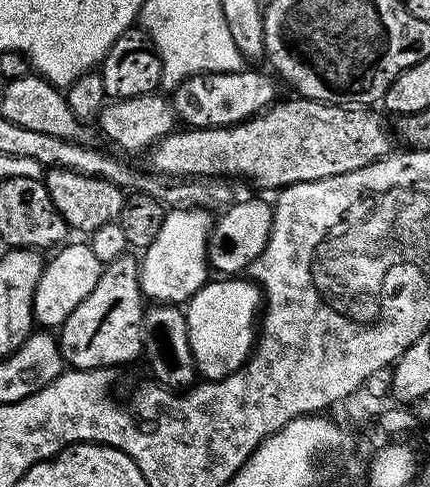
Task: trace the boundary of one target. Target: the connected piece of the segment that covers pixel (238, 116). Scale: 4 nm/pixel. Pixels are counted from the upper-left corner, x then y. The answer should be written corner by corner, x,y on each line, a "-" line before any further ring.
243,67
234,73
197,73
195,77
181,81
172,90
177,120
196,129
215,129
247,121
262,110
269,109
276,100
275,78
265,77
262,73
249,73
248,70

